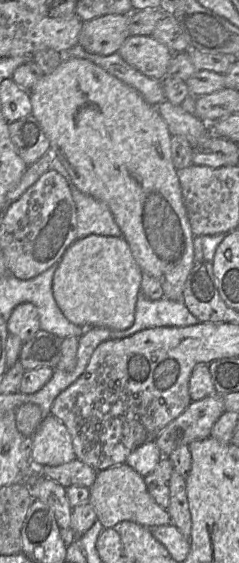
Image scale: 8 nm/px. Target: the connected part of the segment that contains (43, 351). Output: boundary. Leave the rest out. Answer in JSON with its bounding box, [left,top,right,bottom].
[18,329,62,370]

